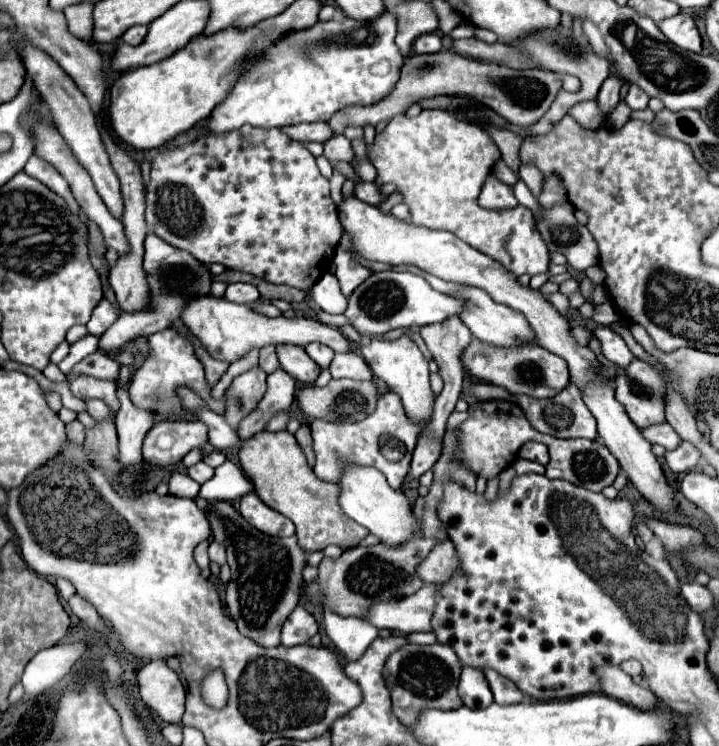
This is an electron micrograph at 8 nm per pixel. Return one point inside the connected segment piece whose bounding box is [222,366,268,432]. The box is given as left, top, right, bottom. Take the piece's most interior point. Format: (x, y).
(246, 390)

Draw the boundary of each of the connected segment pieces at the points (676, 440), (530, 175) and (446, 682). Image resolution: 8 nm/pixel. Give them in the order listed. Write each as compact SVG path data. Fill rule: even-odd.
M656 424L656 426L644 428L642 436L650 444L660 444L666 450L674 450L680 444L680 436L674 432L674 428L670 428L670 424Z
M524 164L524 166L520 166L518 174L526 182L526 186L532 190L532 194L538 196L542 190L542 182L544 182L542 172L538 172L538 168L534 168L534 164Z
M406 644L398 652L394 652L386 662L386 684L392 692L392 710L398 720L402 724L414 724L414 716L418 716L422 708L460 708L462 700L456 692L460 672L462 662L446 644Z

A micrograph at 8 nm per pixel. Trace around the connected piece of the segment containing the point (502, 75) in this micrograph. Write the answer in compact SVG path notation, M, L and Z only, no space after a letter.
M440 50L434 54L412 54L400 72L400 80L392 88L386 100L380 100L370 106L350 106L338 110L328 122L334 128L334 134L342 134L346 126L376 126L378 122L390 122L394 116L404 114L412 104L422 98L432 96L464 96L478 100L498 112L502 118L510 120L516 126L530 126L536 124L546 110L550 108L552 100L556 98L558 90L562 88L562 80L558 74L536 68L536 70L514 70L498 64L488 64L480 60L472 60L460 56L452 50Z

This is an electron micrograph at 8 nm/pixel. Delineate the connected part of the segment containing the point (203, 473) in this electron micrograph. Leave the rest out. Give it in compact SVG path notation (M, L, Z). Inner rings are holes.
M200 460L200 464L194 464L188 468L188 476L192 480L196 480L198 484L204 484L206 480L210 480L214 476L214 468L210 468L208 464L204 464L204 460Z

